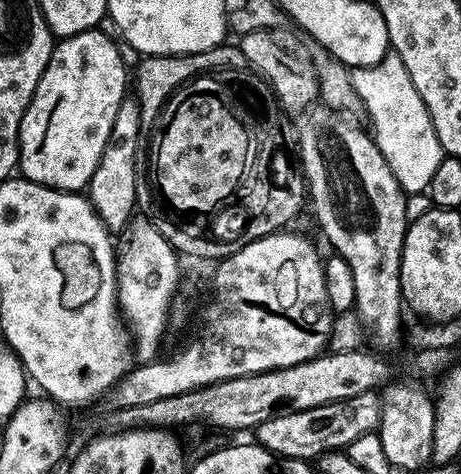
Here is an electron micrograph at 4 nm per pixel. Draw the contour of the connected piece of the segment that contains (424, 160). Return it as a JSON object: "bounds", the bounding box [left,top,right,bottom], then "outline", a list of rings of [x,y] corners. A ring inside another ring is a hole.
{"bounds":[351,51,445,194],"outline":[[[388,51],[375,68],[354,69],[351,81],[353,90],[359,95],[362,111],[367,111],[371,119],[370,131],[375,145],[381,150],[385,162],[389,162],[393,178],[397,178],[403,191],[408,194],[426,193],[433,173],[437,166],[441,166],[445,153],[437,138],[437,130],[433,130],[429,110],[425,102],[421,102],[421,94],[417,94],[417,86],[413,86],[409,70],[405,70],[405,62],[401,62],[397,53]]]}

